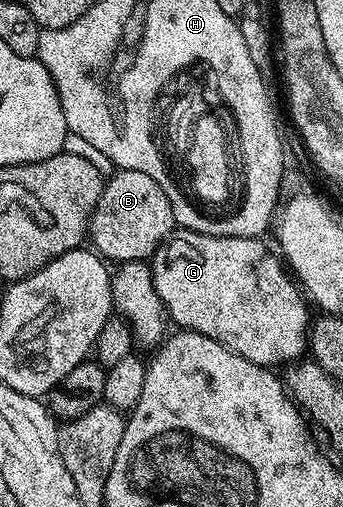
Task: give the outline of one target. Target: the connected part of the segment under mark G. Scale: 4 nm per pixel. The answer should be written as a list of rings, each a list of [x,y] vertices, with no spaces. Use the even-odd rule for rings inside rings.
[[[179,230],[168,236],[155,251],[150,270],[172,325],[205,334],[254,364],[276,366],[285,360],[298,361],[308,351],[308,301],[298,283],[289,275],[284,261],[274,251],[267,252],[263,242],[254,236],[210,236]]]

